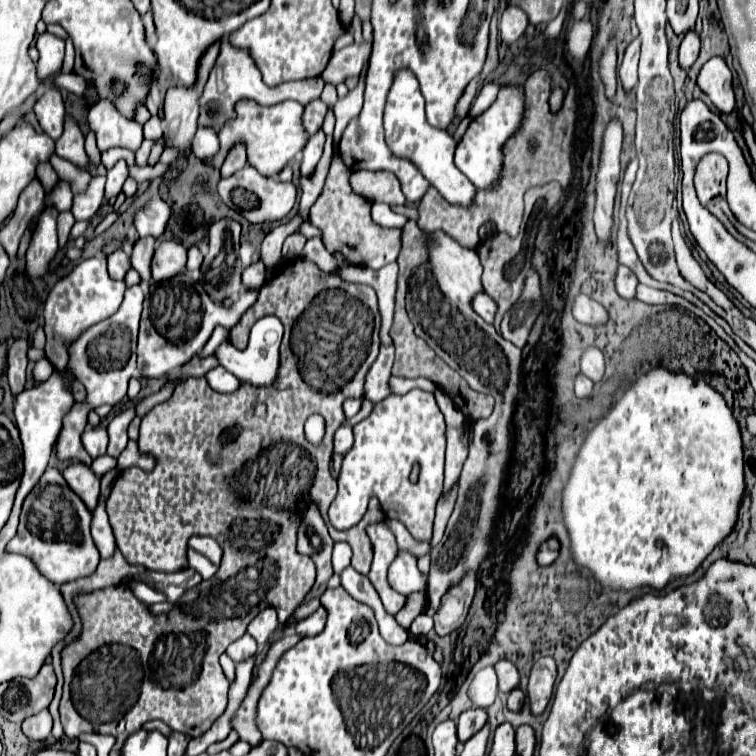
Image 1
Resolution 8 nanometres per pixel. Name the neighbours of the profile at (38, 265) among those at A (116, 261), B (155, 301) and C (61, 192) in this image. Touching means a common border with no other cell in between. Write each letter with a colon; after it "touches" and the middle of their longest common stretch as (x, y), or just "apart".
A: apart
B: apart
C: touches (53, 207)

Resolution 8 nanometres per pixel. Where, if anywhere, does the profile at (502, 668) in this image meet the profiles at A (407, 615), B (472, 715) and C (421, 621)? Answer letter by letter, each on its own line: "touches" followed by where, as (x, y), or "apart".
A: apart
B: apart
C: apart

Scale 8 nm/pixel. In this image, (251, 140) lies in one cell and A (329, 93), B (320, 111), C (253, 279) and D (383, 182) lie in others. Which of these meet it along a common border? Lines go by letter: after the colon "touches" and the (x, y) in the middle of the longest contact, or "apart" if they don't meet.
A: apart
B: touches (303, 121)
C: apart
D: apart

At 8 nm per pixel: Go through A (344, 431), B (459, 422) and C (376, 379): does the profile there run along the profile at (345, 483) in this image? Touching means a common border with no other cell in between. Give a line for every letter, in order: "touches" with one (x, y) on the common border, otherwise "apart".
A: touches (352, 441)
B: touches (446, 439)
C: touches (383, 399)

